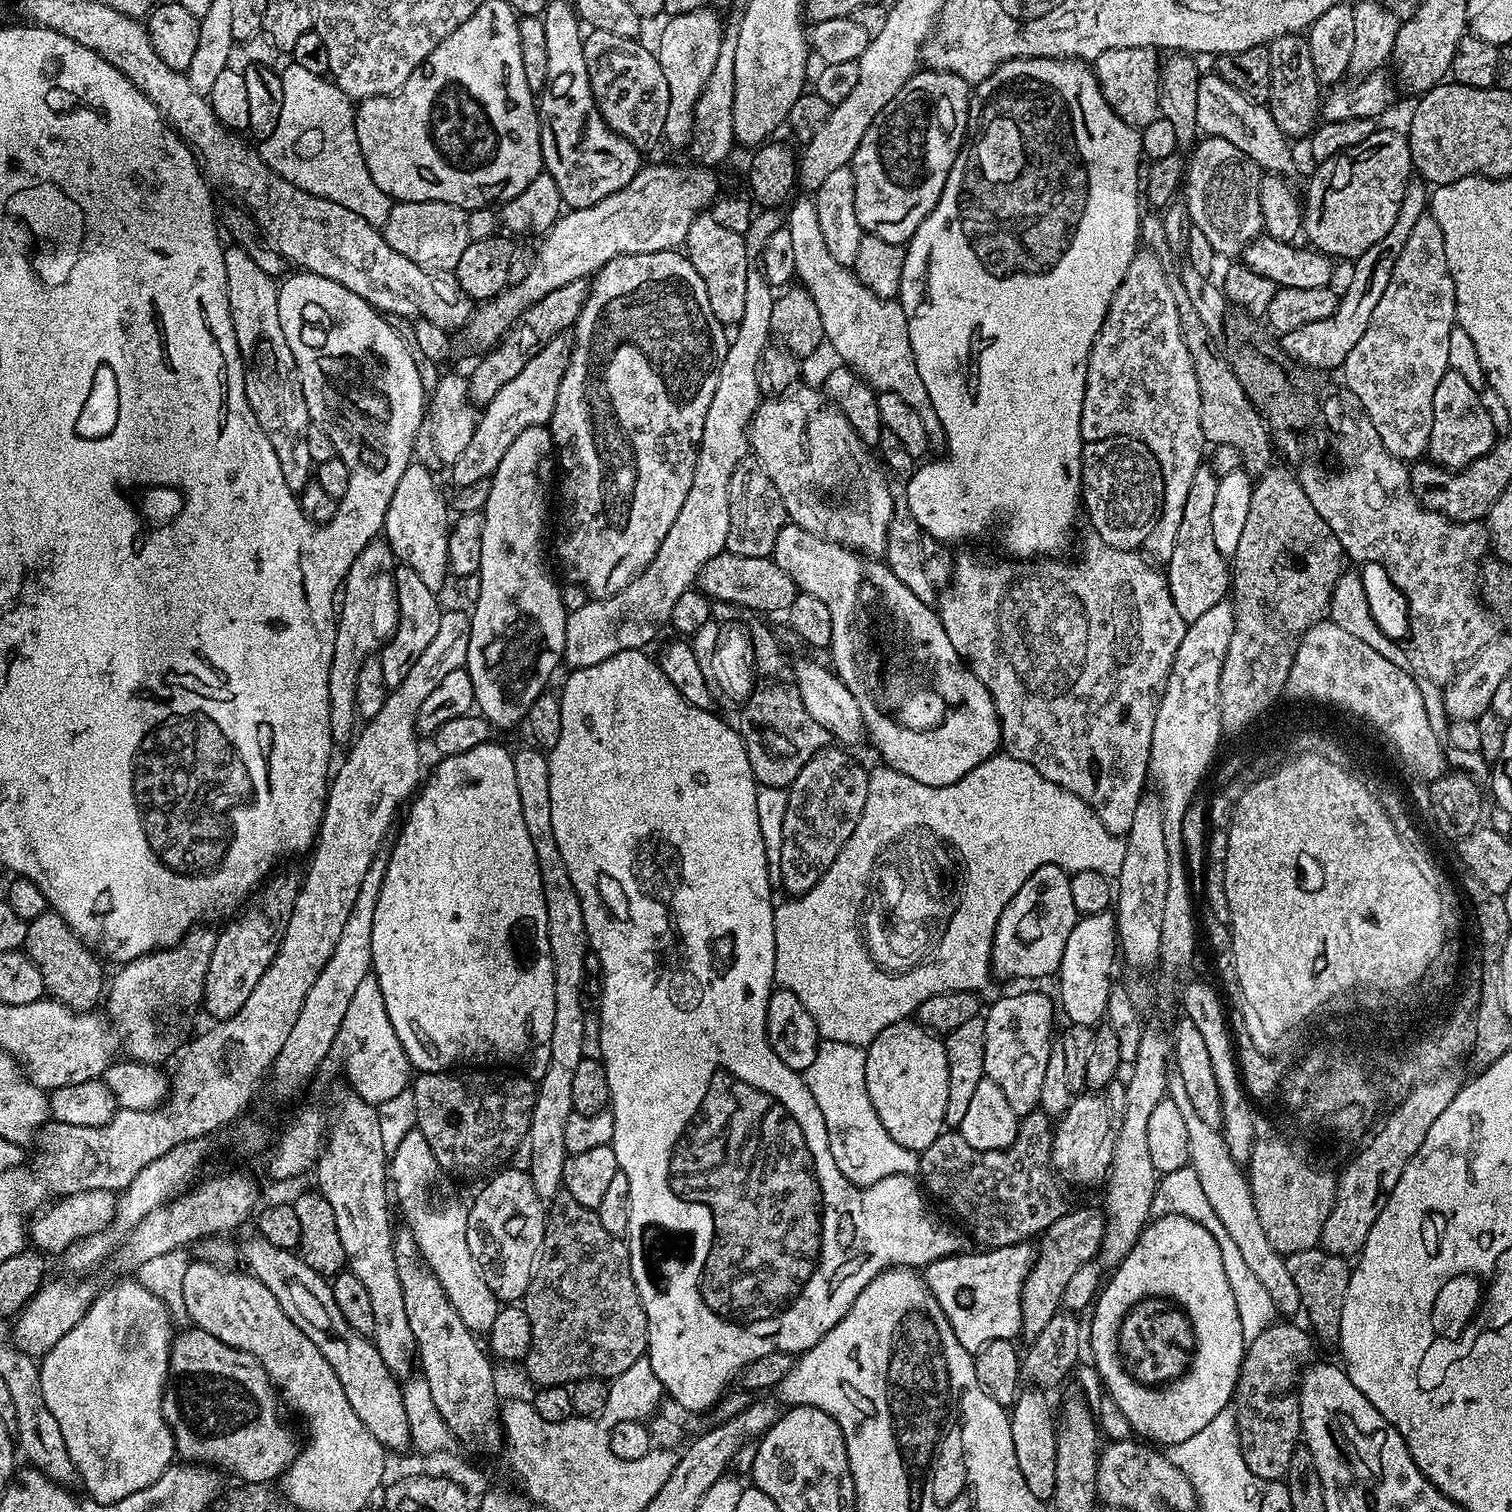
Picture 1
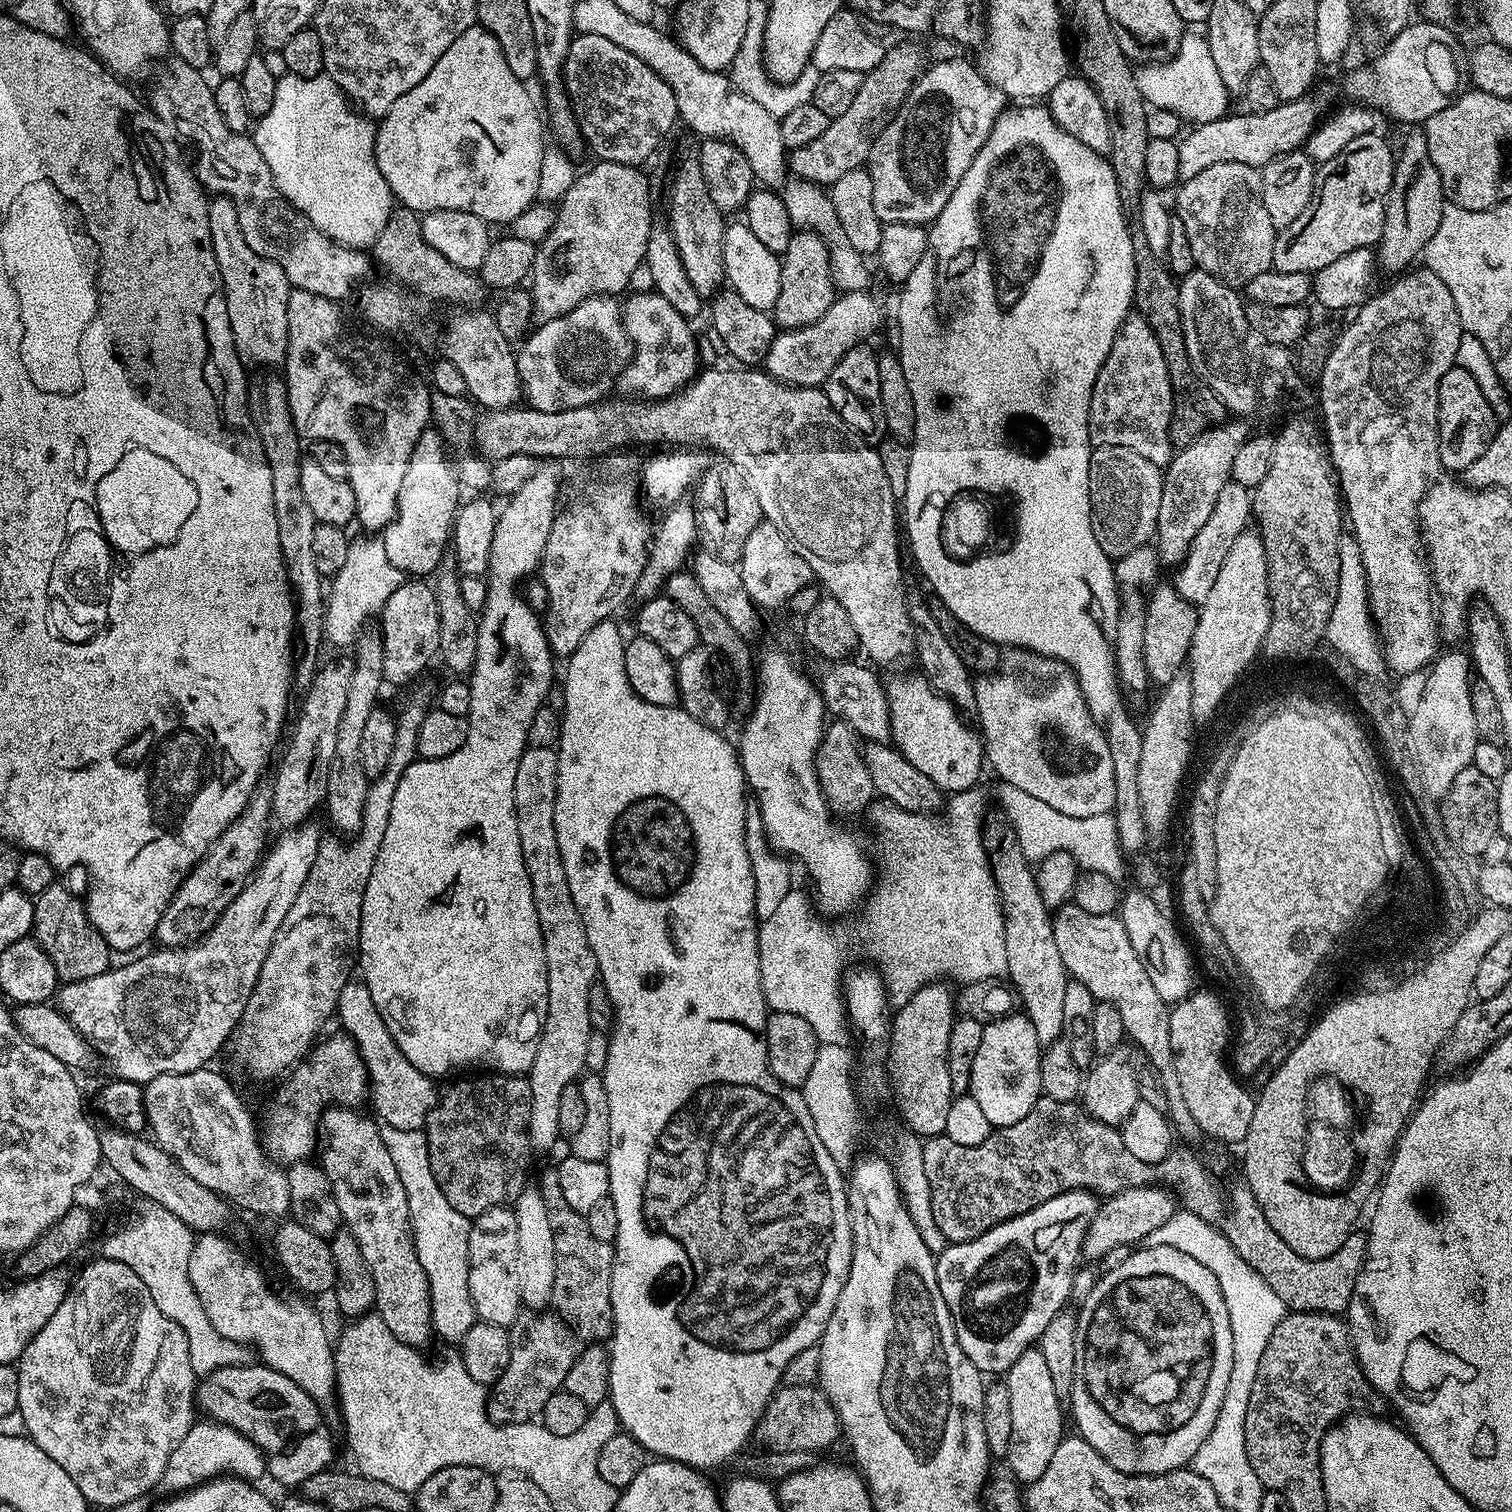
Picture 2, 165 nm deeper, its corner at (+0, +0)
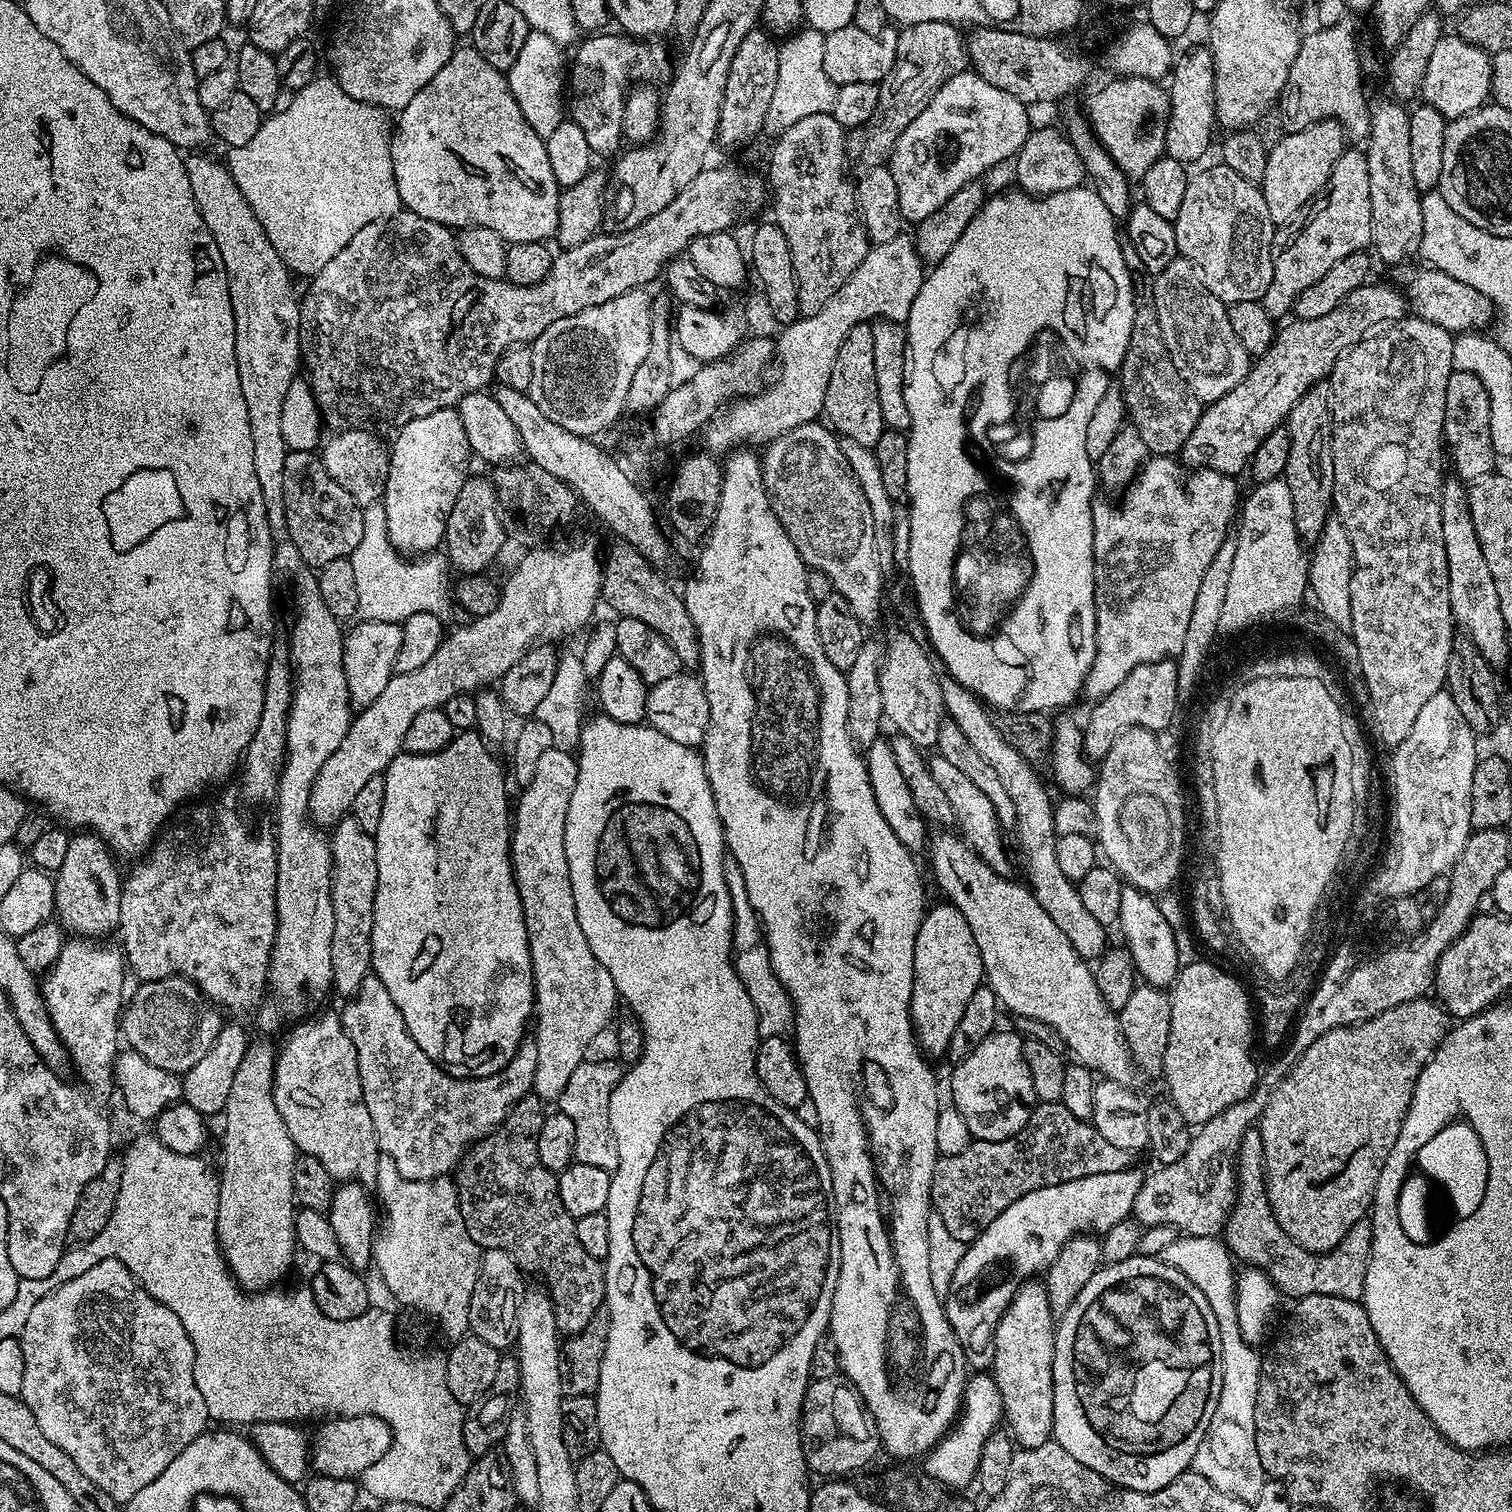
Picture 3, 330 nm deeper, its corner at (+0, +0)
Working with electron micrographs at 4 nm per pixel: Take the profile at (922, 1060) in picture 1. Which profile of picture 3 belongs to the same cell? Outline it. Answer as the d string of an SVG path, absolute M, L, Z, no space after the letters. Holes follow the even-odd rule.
M941 902L937 908L929 907L918 930L918 938L914 942L914 986L910 998L910 1014L912 1015L912 1031L916 1033L916 1042L925 1057L943 1057L950 1046L950 1037L958 1027L962 1013L970 1003L974 990L982 986L985 979L982 954L978 950L978 942L974 942L974 934L970 934L970 926L966 918L953 904Z

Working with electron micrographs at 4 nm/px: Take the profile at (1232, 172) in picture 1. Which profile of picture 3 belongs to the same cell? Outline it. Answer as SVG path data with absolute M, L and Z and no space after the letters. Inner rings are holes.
M1216 162L1213 168L1204 168L1200 173L1193 175L1186 186L1186 195L1182 198L1182 206L1178 209L1175 218L1176 226L1176 250L1183 259L1188 260L1192 267L1200 274L1206 287L1210 290L1210 294L1214 294L1214 298L1218 298L1223 304L1233 304L1234 302L1254 302L1255 300L1263 301L1266 290L1270 286L1270 278L1274 278L1274 262L1272 261L1272 253L1274 251L1274 241L1278 235L1277 225L1273 224L1270 213L1266 211L1266 198L1260 193L1259 187L1253 181L1242 178L1242 174L1232 170L1230 166L1226 166L1223 162Z

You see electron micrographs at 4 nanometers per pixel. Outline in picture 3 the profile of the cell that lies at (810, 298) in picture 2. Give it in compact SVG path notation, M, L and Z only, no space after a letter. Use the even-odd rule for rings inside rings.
M819 112L802 118L802 122L794 122L790 130L775 137L772 157L768 160L768 176L771 197L770 208L774 222L786 234L786 242L790 242L790 258L794 258L794 274L798 282L798 306L800 316L818 314L840 287L858 270L858 262L866 258L870 241L864 223L860 220L860 210L856 207L856 184L848 169L848 159L844 153L844 129L831 112Z

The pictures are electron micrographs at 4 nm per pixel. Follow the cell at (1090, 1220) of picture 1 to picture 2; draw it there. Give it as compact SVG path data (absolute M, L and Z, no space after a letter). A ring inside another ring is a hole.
M1138 1186L1134 1190L1122 1190L1107 1197L1097 1207L1094 1218L1086 1230L1083 1259L1088 1262L1099 1262L1111 1249L1118 1246L1139 1245L1151 1231L1158 1230L1158 1226L1162 1226L1162 1222L1167 1222L1176 1211L1178 1211L1177 1197L1163 1186L1154 1188Z

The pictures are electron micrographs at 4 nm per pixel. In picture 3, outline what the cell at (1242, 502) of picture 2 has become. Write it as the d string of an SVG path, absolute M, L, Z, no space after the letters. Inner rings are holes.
M1152 456L1144 461L1144 466L1140 470L1140 475L1128 485L1123 493L1124 501L1120 508L1115 508L1106 501L1097 499L1092 505L1092 521L1094 522L1094 602L1096 603L1096 653L1094 662L1090 666L1088 676L1084 680L1083 695L1089 696L1089 701L1095 702L1102 699L1126 674L1134 670L1134 666L1149 664L1155 660L1167 660L1179 657L1182 650L1182 642L1186 642L1186 626L1190 622L1190 614L1194 610L1194 597L1198 595L1198 586L1202 583L1202 577L1206 574L1206 569L1214 559L1214 554L1218 554L1218 546L1229 539L1234 528L1234 521L1238 516L1238 505L1242 500L1242 492L1236 489L1236 480L1225 474L1225 472L1215 472L1209 468L1198 468L1189 471L1188 477L1184 477L1185 469L1179 459L1170 456Z

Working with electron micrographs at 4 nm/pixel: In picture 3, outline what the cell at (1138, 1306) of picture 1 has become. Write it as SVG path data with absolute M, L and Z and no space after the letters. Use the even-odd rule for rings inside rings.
M1139 1254L1126 1258L1126 1262L1104 1264L1086 1286L1082 1286L1082 1294L1074 1298L1070 1310L1059 1317L1056 1326L1056 1341L1054 1342L1054 1426L1052 1439L1066 1454L1078 1458L1082 1466L1090 1466L1102 1478L1111 1484L1122 1488L1153 1492L1162 1490L1162 1486L1170 1486L1174 1478L1192 1467L1192 1459L1196 1453L1198 1442L1206 1434L1210 1426L1210 1418L1214 1418L1214 1409L1218 1407L1218 1394L1222 1394L1222 1338L1218 1330L1218 1318L1214 1318L1214 1310L1210 1310L1210 1302L1206 1302L1206 1294L1182 1274L1174 1266L1166 1266L1157 1257L1141 1256Z

